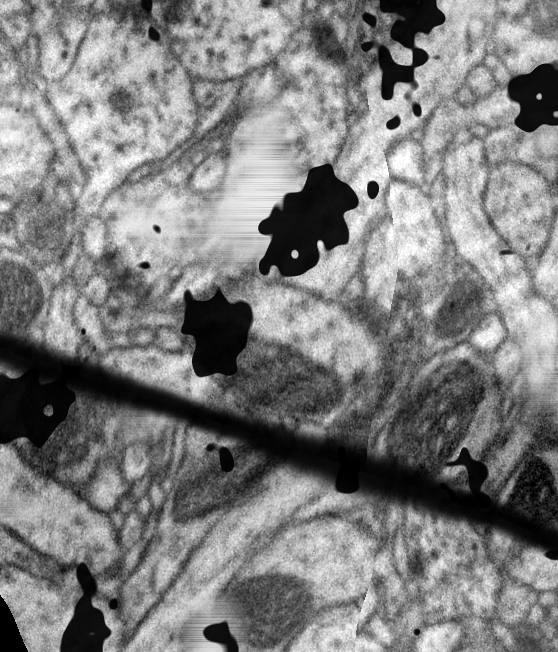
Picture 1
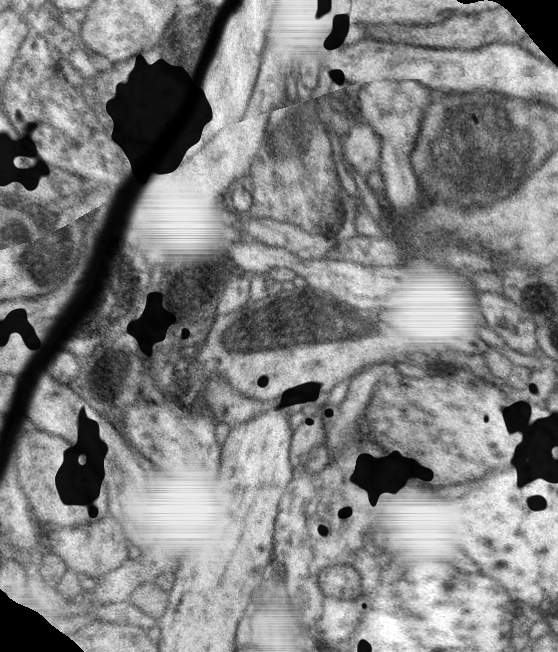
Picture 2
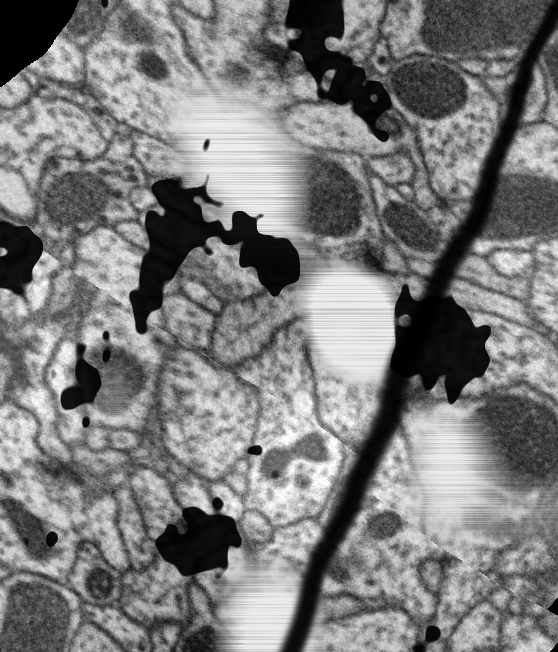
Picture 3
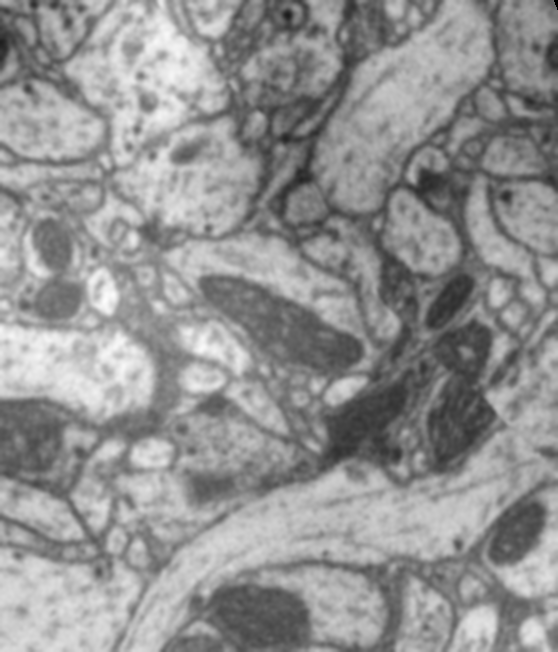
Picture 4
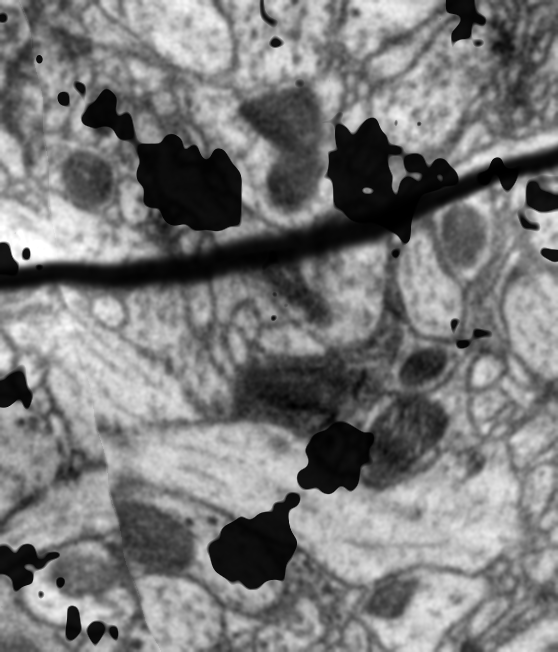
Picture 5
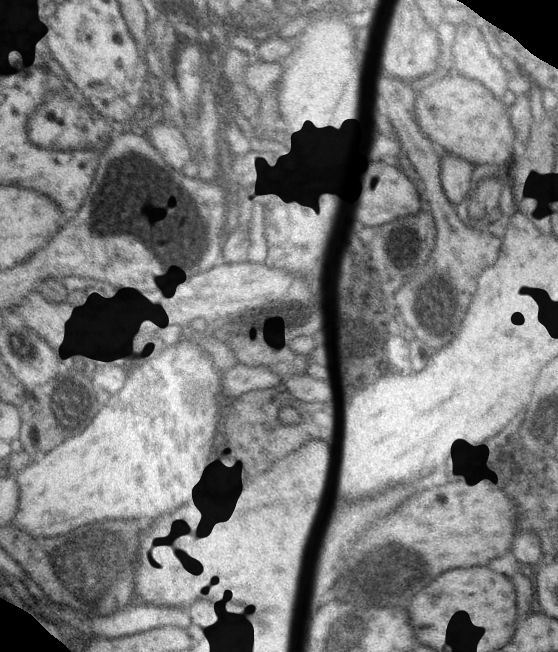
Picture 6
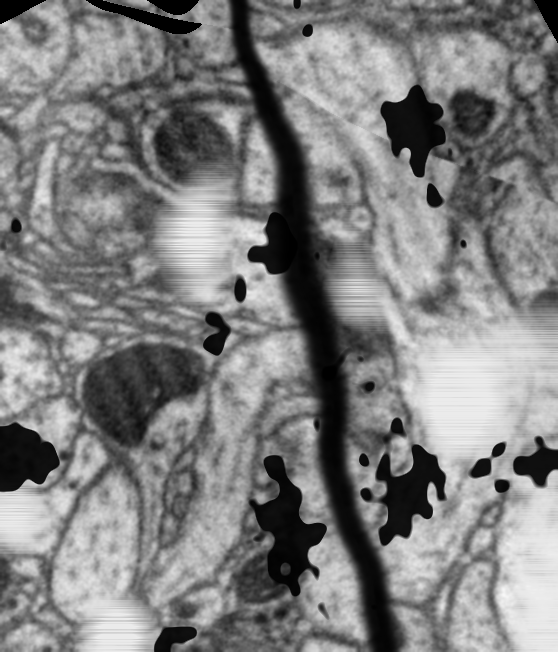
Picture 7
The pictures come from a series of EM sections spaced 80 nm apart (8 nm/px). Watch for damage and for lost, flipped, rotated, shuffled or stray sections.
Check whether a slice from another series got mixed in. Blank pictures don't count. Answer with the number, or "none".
3

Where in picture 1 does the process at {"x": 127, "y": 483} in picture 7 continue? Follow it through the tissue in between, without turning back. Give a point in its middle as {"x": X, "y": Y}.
{"x": 3, "y": 151}

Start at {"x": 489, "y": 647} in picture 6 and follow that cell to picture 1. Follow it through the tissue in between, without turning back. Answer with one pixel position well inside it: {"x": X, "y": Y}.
{"x": 336, "y": 645}

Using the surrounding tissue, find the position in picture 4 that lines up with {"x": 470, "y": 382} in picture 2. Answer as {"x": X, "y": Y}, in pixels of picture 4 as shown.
{"x": 158, "y": 230}

